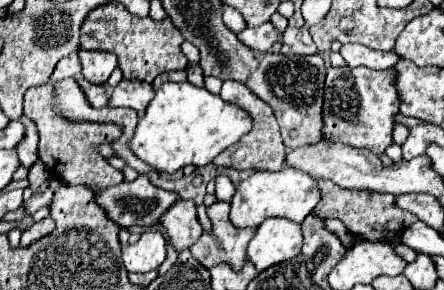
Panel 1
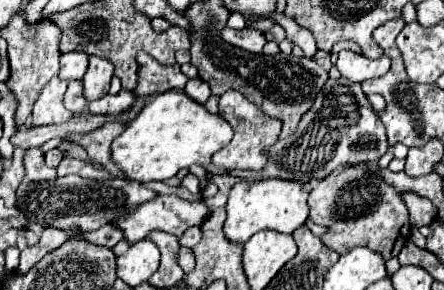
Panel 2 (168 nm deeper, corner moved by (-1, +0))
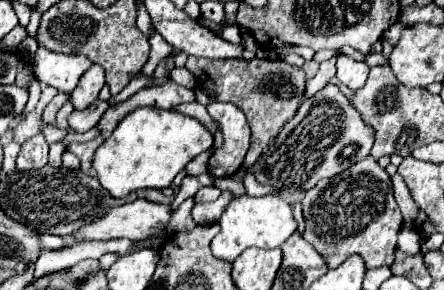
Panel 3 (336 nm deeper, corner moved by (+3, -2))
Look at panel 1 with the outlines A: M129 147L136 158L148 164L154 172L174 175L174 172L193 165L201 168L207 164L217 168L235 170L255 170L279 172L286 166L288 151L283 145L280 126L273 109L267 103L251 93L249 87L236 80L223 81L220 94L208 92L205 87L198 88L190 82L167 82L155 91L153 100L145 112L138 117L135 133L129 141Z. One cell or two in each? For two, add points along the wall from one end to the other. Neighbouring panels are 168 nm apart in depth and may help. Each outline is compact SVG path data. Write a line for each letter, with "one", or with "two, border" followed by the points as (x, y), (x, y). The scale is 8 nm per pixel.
A: two, border (217, 95), (239, 107), (251, 119), (251, 127), (210, 162)

